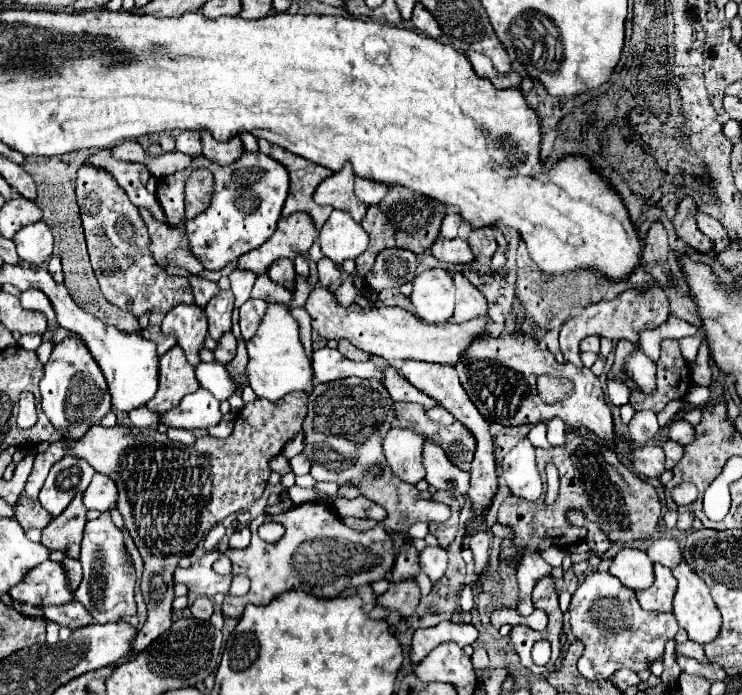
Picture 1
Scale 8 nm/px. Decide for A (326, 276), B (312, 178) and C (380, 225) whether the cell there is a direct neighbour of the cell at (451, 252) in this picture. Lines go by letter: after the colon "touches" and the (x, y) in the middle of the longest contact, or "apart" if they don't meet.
A: apart
B: apart
C: touches (433, 242)

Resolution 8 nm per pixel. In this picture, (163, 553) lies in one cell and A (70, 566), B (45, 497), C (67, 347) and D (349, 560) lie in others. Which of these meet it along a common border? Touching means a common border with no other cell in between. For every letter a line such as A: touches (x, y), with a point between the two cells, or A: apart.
A: apart
B: touches (83, 460)
C: touches (83, 434)
D: touches (172, 575)

